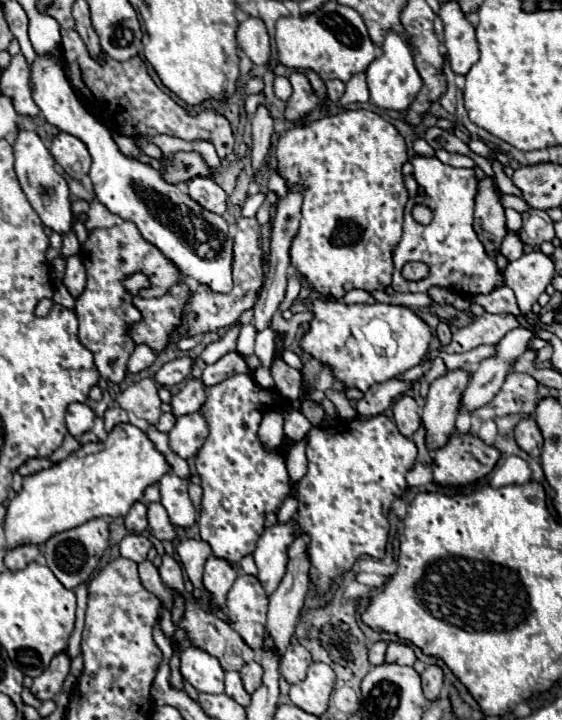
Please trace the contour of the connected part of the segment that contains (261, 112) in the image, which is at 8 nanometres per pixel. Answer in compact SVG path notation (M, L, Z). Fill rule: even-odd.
M260 105L254 119L252 119L252 175L258 175L264 159L266 159L266 153L270 149L270 135L272 135L272 117L270 117L270 111Z

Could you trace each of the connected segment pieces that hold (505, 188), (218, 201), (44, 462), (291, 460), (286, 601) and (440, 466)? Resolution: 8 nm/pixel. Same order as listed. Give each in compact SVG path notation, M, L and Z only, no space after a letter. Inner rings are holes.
M490 157L490 163L492 163L492 167L494 167L494 175L496 175L496 183L498 183L500 191L502 191L502 193L510 193L510 195L518 195L518 197L520 197L520 191L516 191L516 187L512 187L510 177L504 175L504 171L502 171L504 165L502 165L496 157Z
M192 179L192 183L188 183L188 195L212 213L222 215L226 211L226 193L214 179Z
M28 459L20 469L18 469L18 473L22 475L22 477L26 477L26 475L32 475L32 473L36 473L36 471L40 471L40 469L48 469L50 467L50 459Z
M308 437L296 441L294 447L286 453L286 465L288 465L292 483L298 483L304 477L304 471L308 471L308 461L306 461L306 453L304 453L306 443L308 443Z
M308 537L296 539L296 543L292 545L292 563L288 563L288 571L286 571L280 587L270 595L266 635L272 639L272 649L278 657L282 657L284 649L290 645L290 637L294 635L294 627L300 621L300 611L304 605L304 597L308 593L308 559L304 559L304 543L308 543Z
M452 435L448 443L434 455L434 481L442 487L464 487L482 477L486 477L496 461L500 451L486 443L480 443L474 435Z

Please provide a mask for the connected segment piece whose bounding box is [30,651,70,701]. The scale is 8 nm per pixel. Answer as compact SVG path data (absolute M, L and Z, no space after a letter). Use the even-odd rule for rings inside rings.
M64 651L50 661L48 669L34 679L34 685L30 689L40 701L52 699L62 689L62 683L68 673L70 673L70 655Z

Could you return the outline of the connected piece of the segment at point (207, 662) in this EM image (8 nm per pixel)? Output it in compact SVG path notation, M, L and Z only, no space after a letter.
M196 645L182 651L180 673L198 693L224 693L224 669L216 657Z

